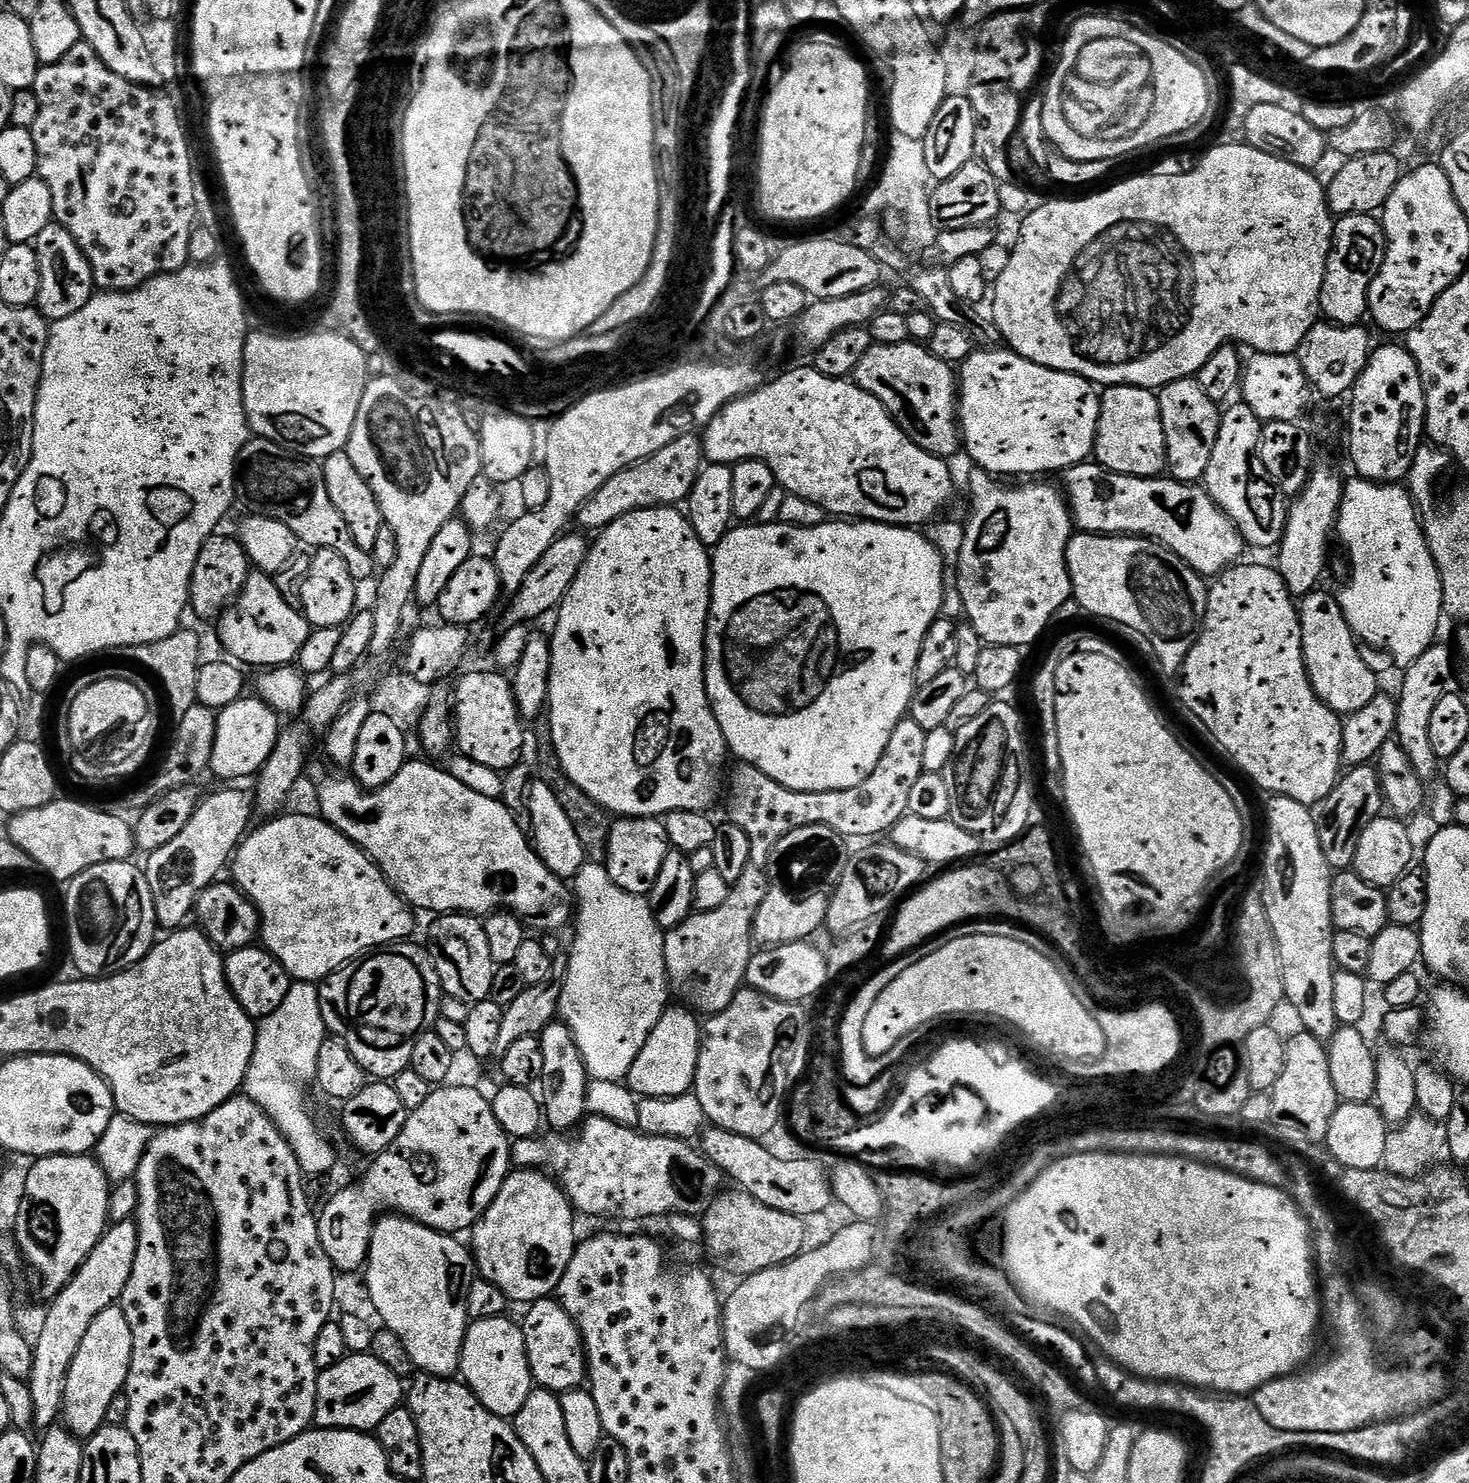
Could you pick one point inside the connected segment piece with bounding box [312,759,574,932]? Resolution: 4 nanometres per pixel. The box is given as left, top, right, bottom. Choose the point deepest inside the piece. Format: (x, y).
(446, 849)

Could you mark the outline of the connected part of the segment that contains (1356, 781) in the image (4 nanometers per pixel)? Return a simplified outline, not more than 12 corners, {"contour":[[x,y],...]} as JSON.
{"contour":[[1349,767],[1315,805],[1333,870],[1351,869],[1385,808],[1381,773]]}

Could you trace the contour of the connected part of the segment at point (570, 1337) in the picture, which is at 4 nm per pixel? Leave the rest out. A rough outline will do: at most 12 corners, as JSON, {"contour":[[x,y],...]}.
{"contour":[[559,1299],[533,1300],[522,1319],[533,1381],[581,1387],[588,1357]]}

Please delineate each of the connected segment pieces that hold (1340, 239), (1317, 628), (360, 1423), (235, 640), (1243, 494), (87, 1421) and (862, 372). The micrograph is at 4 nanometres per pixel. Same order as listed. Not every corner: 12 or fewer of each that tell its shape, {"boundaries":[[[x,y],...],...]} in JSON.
{"boundaries":[[[1375,215],[1341,216],[1320,291],[1334,324],[1360,324],[1388,253]],[[1333,593],[1299,601],[1317,698],[1341,714],[1378,695]],[[370,1354],[316,1378],[316,1428],[375,1433],[406,1384]],[[249,571],[234,610],[216,626],[235,663],[291,665],[314,630]],[[1247,404],[1220,417],[1202,484],[1244,535],[1275,549],[1289,505]],[[119,1306],[90,1322],[62,1420],[91,1438],[123,1393],[133,1350]],[[920,342],[873,344],[854,382],[922,450],[952,458],[958,376]]]}

